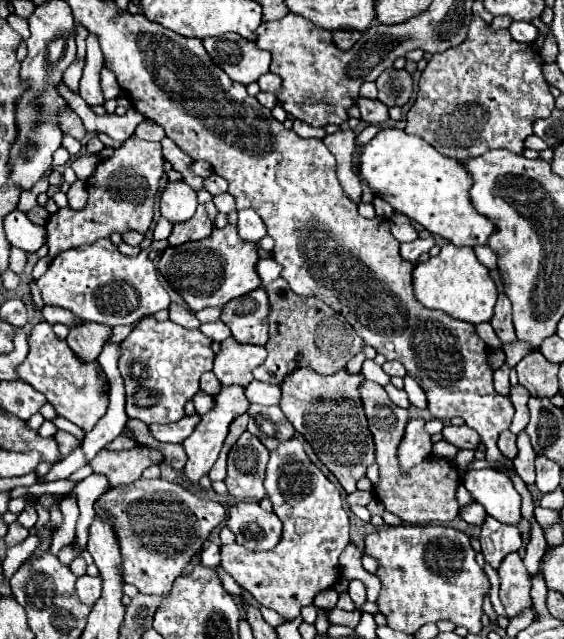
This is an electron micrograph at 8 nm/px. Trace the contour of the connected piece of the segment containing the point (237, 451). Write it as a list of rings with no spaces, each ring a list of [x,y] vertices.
[[[244,431],[228,453],[226,487],[238,501],[262,501],[266,497],[264,471],[268,463],[268,449]]]

